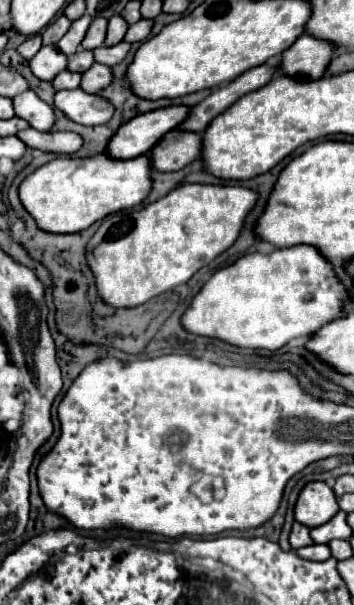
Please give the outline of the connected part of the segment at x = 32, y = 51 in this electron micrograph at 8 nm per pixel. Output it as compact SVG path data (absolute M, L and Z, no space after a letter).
M37 33L37 35L31 35L31 37L27 37L19 47L17 47L17 51L29 61L29 59L33 59L35 55L37 55L37 51L41 49L41 35Z

